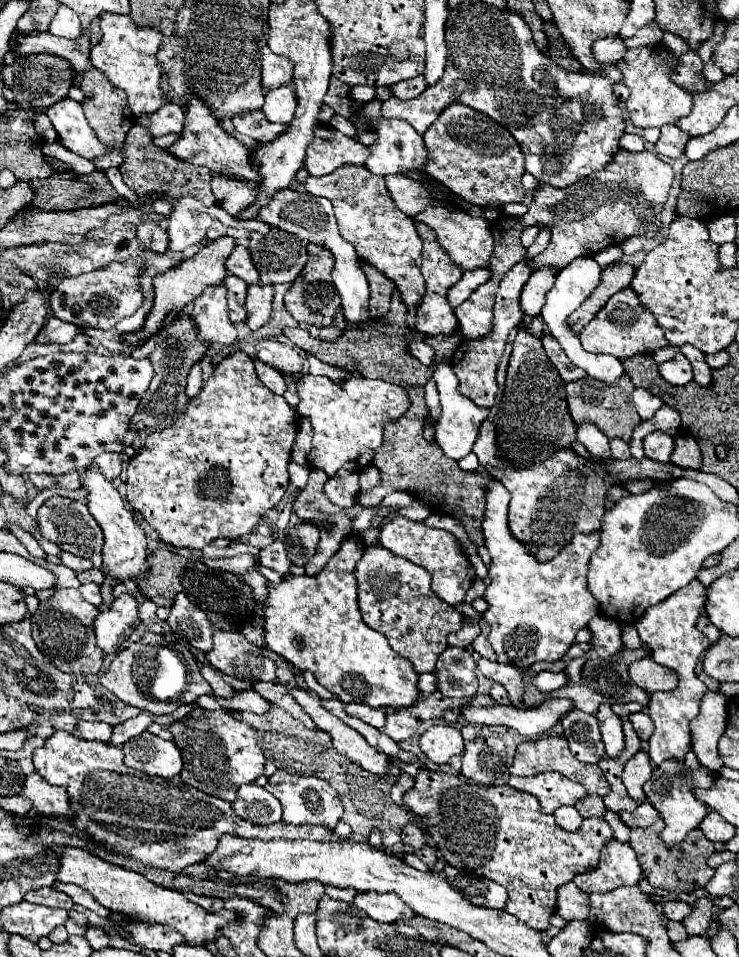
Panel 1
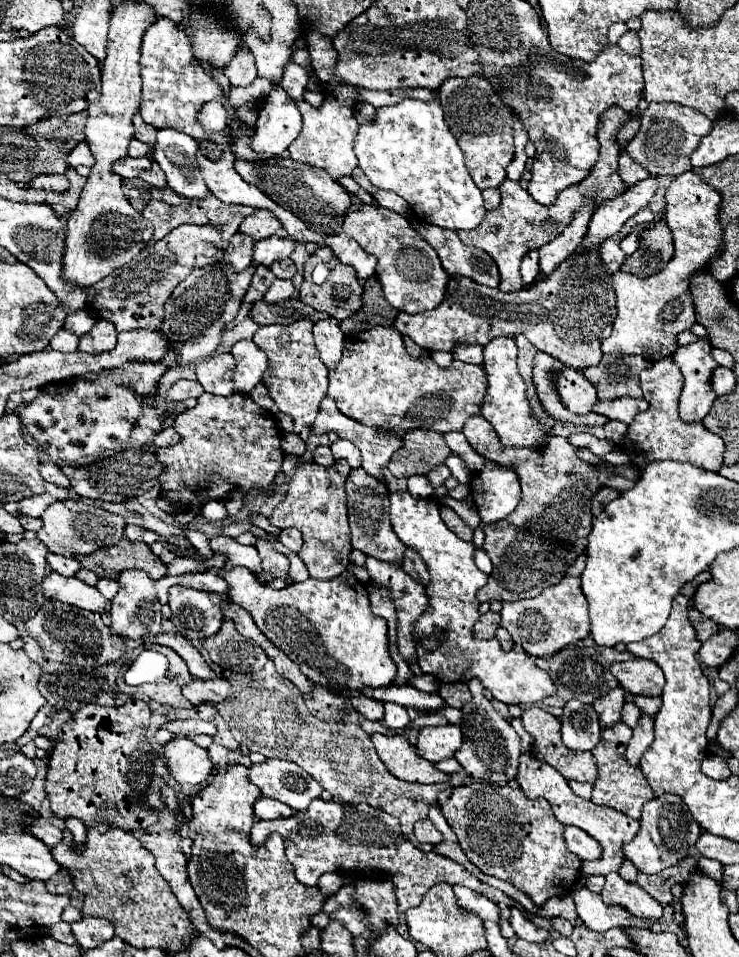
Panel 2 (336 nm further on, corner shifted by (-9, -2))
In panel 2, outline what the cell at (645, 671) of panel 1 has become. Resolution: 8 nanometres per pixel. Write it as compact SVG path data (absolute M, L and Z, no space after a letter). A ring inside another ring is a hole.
M632 659L614 663L610 669L624 691L632 695L662 695L664 673L654 661Z

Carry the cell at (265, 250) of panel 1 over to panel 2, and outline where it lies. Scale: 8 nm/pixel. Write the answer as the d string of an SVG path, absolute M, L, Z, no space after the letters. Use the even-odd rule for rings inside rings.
M282 259L282 261L276 261L274 265L270 265L270 271L278 279L292 279L296 275L296 265L292 263L292 259Z

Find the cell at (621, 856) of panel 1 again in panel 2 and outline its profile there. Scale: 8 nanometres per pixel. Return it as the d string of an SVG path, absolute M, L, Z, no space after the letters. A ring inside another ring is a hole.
M618 873L606 875L606 885L600 895L606 905L618 905L634 917L650 921L658 921L662 917L662 905L648 897L648 893L642 893L640 885L624 881Z

